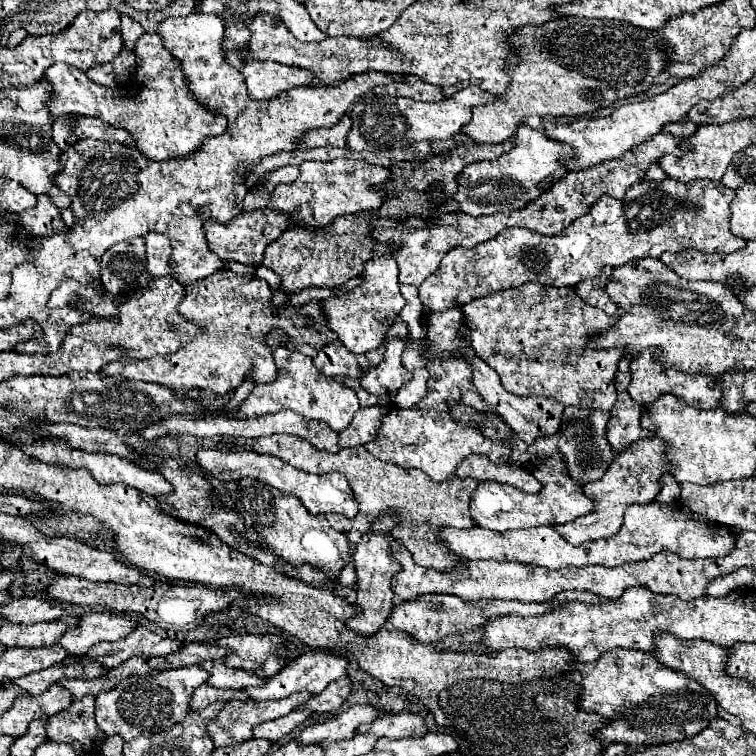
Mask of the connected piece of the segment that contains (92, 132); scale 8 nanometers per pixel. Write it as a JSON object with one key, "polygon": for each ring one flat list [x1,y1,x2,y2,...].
{"polygon":[[81,115,73,125,75,125,75,135,81,139,93,137,99,141,117,141,117,143,129,145,129,147,135,145,135,139,129,137,129,133,125,133,125,129,111,127,111,125,103,123,101,119,95,119,95,117]]}

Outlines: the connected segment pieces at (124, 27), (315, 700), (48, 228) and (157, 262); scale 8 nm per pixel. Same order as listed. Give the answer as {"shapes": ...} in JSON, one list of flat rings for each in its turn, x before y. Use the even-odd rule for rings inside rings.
{"shapes":[[[121,17,121,31,123,31,123,45,129,51,135,51,135,41,143,35,143,29,139,23,135,23,131,17]],[[341,677,341,681,333,681,333,685,329,685,323,693,313,695,307,703,307,707,315,713,325,713,325,711,337,711,345,699,349,697,353,685,349,677]],[[37,195,37,205,21,213,21,223,33,237,47,237,53,233,69,231,69,227,61,219,59,209,51,205,49,197,45,195]],[[147,233,143,235,145,247,147,247,147,267,153,277,165,277,171,275,171,243,161,233]]]}

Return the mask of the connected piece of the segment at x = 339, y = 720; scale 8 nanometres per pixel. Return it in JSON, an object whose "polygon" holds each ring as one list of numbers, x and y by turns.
{"polygon":[[353,705,341,715,329,719,327,723,317,723,305,727,299,735,299,743,323,743,323,741,341,741,349,739,357,733,357,727,363,723,371,723,381,715,381,711,373,705]]}

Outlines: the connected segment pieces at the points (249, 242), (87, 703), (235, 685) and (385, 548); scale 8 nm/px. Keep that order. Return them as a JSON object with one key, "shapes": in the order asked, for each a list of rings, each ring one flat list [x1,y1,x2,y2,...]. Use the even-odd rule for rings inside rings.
{"shapes":[[[265,207,253,213,241,211,233,221,229,221,229,225,217,225,215,221,205,221,205,235,209,241,209,249,217,253,221,261,239,261,245,265,261,267,265,247,277,241,283,235,283,231,293,229,293,227,297,227,297,221,293,221,291,215]],[[95,695,73,701,65,711,47,719,47,735,59,743,81,743,85,753,99,753,107,735,95,723]],[[223,659,219,661,205,661,203,669,209,669,211,677,209,677,209,685,219,687,219,689,243,689,243,687,261,687,265,685,265,679,245,671,245,669,233,669,227,667,223,663]],[[389,509,383,511,373,523,371,523,371,533,361,535,361,541,357,543,357,549,353,553,355,559,355,573,357,573,357,605,363,609,361,615,351,617,349,629,361,633,361,635,373,635,377,629,383,627,387,621,387,615,393,609,393,591,391,591,391,579,401,571,401,565,397,559,393,559,391,547,393,547,393,537,389,531,397,525,397,511]]]}

